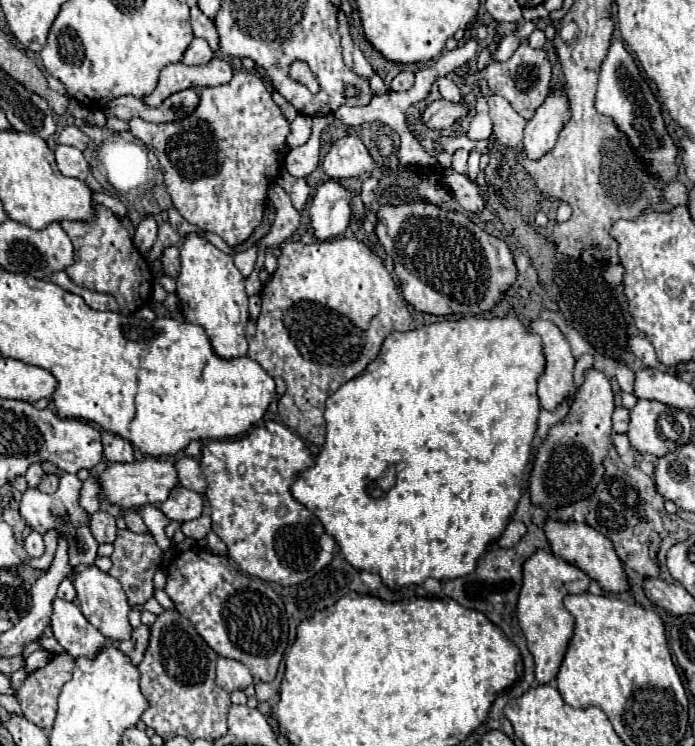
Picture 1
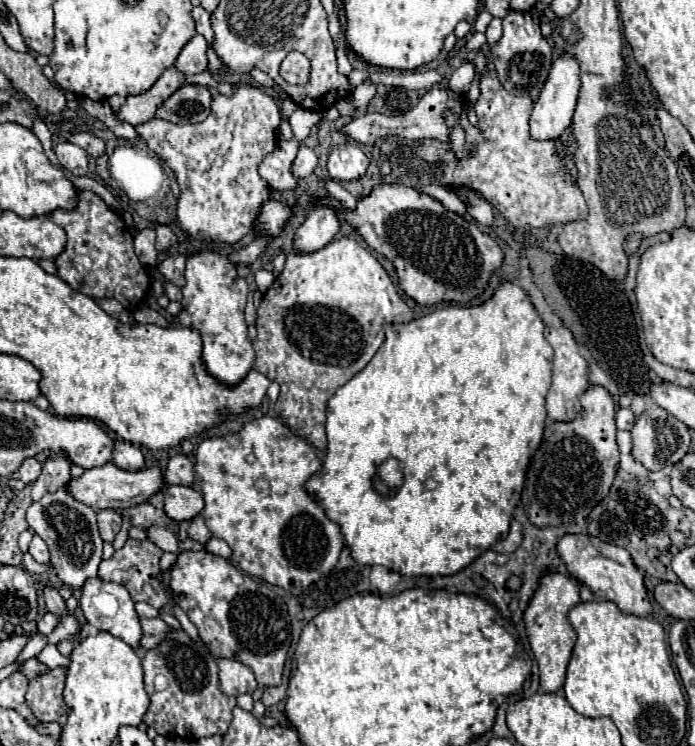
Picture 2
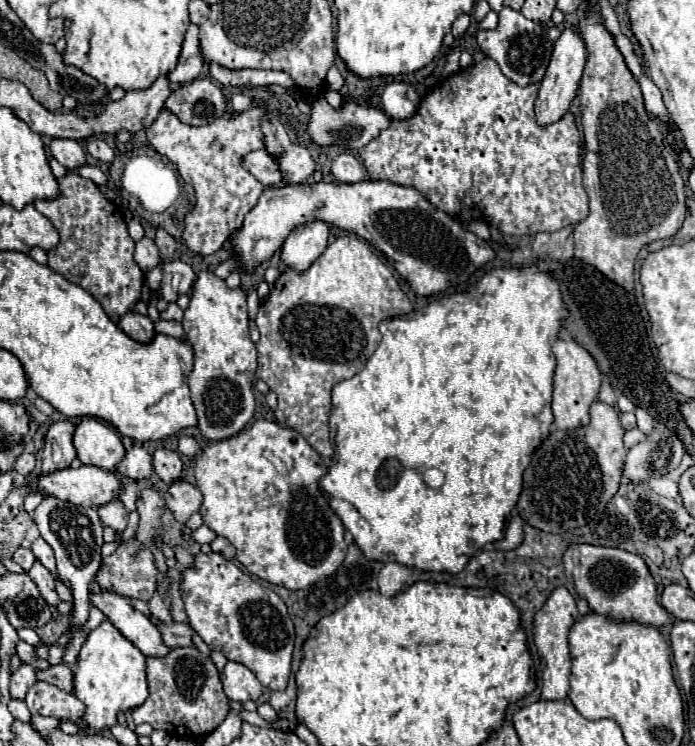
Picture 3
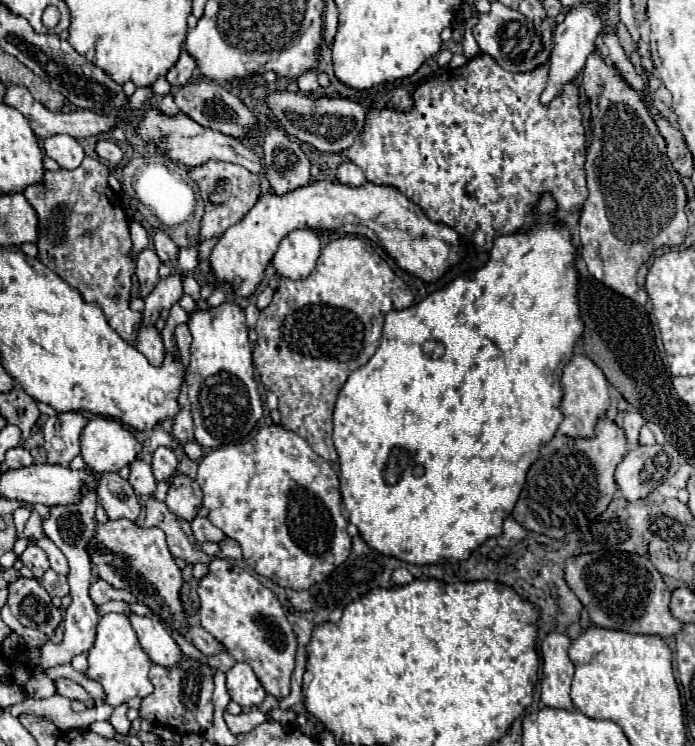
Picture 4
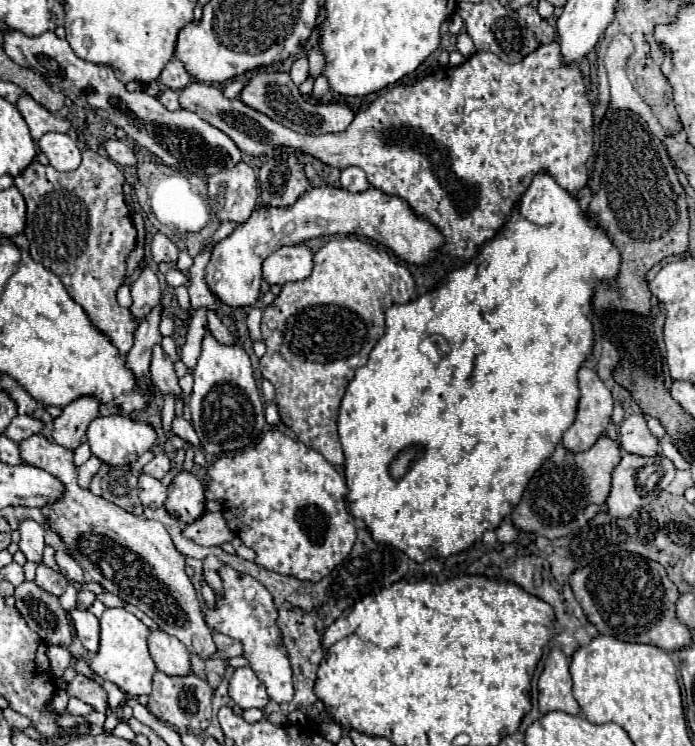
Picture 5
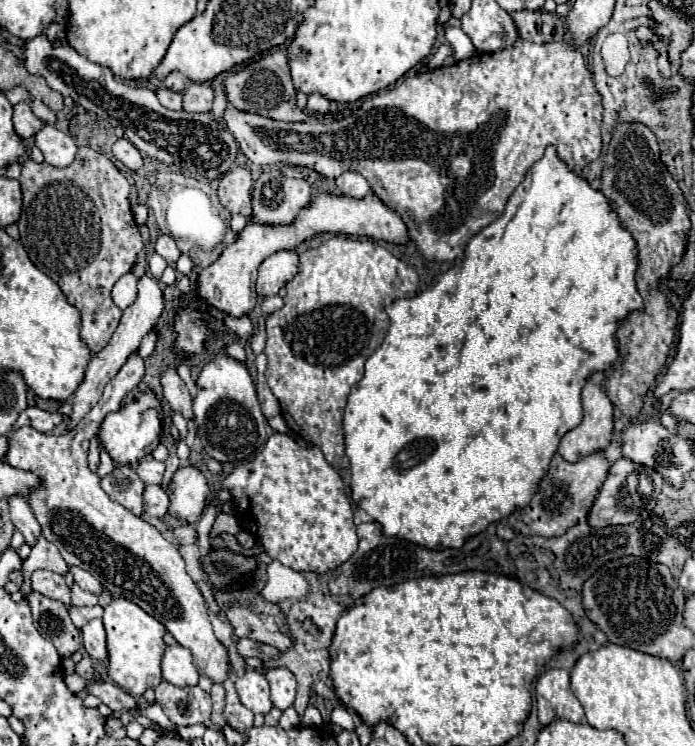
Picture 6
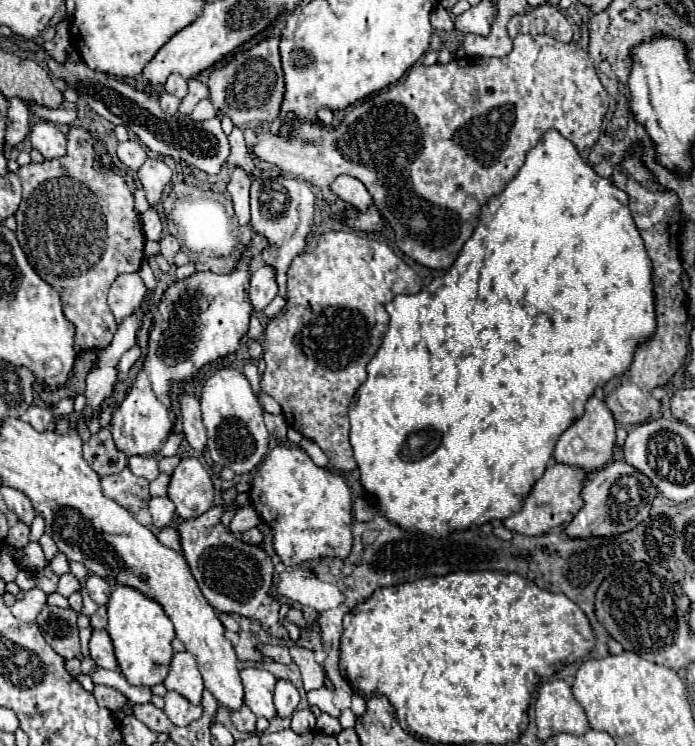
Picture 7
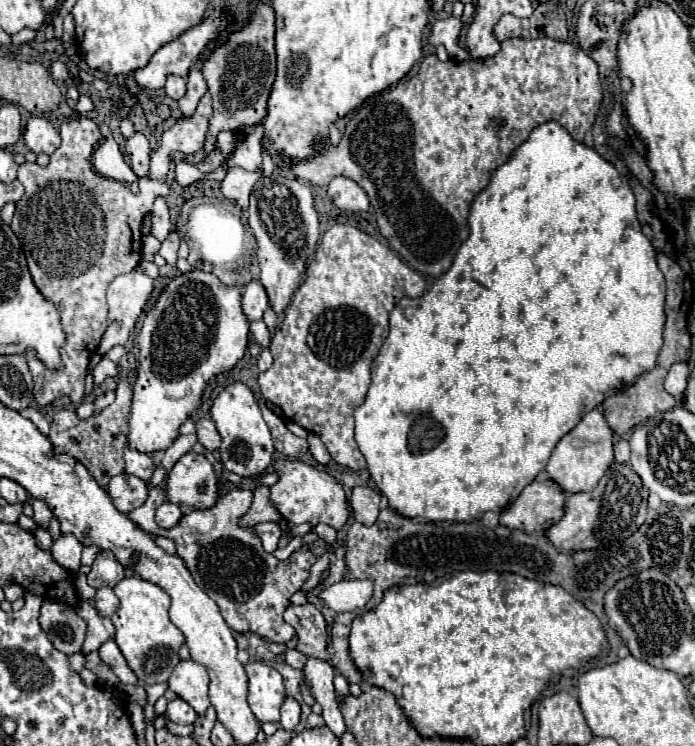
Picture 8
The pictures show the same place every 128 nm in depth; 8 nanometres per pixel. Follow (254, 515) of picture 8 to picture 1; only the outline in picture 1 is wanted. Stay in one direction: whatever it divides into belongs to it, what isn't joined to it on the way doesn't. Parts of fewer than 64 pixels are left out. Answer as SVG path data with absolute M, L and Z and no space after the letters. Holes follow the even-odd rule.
M202 514L196 520L184 522L182 524L182 532L184 532L184 536L188 536L192 540L204 540L206 534L210 532L210 516L208 514Z

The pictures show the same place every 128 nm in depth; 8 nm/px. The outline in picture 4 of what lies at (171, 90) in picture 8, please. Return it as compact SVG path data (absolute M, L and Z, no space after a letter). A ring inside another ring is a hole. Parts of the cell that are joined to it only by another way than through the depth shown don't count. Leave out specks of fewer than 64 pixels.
M182 50L178 62L168 70L166 80L168 80L172 86L184 86L184 84L188 84L188 80L192 78L194 68L196 68L194 58L192 58L186 50Z

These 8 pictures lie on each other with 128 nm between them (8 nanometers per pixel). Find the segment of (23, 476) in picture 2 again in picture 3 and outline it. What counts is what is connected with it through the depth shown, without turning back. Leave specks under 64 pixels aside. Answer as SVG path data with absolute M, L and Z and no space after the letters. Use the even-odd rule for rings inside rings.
M30 452L20 454L20 456L16 458L16 462L14 462L14 470L16 470L18 474L22 474L22 476L28 476L28 474L34 470L34 466L36 466L36 458L34 458L34 454L30 454Z

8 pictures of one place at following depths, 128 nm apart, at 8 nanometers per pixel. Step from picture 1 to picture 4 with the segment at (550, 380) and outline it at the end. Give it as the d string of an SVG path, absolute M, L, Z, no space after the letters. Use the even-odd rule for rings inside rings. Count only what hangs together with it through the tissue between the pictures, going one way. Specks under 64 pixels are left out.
M574 354L568 366L562 374L562 388L564 388L564 400L562 400L562 414L564 422L560 424L558 432L570 438L594 438L594 426L598 418L606 414L610 392L608 392L608 380L602 374L602 370L586 356Z

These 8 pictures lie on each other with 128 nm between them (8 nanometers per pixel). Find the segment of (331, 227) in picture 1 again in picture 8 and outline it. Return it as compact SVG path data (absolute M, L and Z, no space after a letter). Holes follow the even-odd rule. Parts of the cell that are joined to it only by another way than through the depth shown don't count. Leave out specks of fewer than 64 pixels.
M250 282L248 286L244 286L242 312L244 312L246 320L248 322L262 320L262 314L266 308L268 308L268 296L266 296L264 286L260 282Z

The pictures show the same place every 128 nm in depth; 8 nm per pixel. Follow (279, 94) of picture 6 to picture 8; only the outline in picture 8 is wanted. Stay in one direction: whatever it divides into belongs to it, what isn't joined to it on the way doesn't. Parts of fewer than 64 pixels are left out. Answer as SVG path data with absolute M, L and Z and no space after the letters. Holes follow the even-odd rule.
M262 2L252 12L244 30L228 34L224 44L218 44L202 64L202 74L208 82L208 92L212 94L214 114L208 120L210 128L206 132L204 156L214 148L212 140L222 130L238 130L246 124L256 124L266 116L266 98L270 96L270 86L276 74L276 52L274 52L274 10L270 4Z

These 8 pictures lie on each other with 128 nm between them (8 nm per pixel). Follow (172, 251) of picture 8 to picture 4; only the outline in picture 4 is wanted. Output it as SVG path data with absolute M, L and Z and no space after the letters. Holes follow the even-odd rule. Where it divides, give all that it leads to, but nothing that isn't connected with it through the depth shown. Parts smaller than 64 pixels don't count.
M158 230L154 234L154 252L158 254L158 258L166 264L170 262L176 262L176 256L178 256L178 246L170 240L170 236L162 230Z

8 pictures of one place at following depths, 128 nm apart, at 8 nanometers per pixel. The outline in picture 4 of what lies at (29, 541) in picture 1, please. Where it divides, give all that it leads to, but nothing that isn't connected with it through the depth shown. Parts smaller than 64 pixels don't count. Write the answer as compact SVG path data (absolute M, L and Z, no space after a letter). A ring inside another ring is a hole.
M46 536L40 538L40 540L38 540L38 546L42 546L42 550L46 552L52 570L56 570L58 574L68 574L68 562L66 562L66 556L60 552L60 548L58 548L50 538L46 538Z

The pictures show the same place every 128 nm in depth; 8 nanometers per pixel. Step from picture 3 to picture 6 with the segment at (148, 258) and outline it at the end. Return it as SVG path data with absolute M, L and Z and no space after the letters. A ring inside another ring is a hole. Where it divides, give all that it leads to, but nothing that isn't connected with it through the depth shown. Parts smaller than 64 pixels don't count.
M144 274L138 280L138 298L136 298L136 302L122 312L122 318L120 318L120 324L118 324L116 332L112 334L110 342L98 354L94 354L94 358L90 360L90 364L86 368L82 384L78 386L78 390L72 396L72 408L74 408L74 412L72 412L70 420L68 420L68 428L74 428L96 406L96 402L102 396L102 390L104 390L106 382L110 378L114 378L114 374L122 368L122 364L128 360L128 356L140 346L142 338L152 330L152 326L156 324L156 320L160 318L160 314L162 314L162 288L158 286L158 280L154 280L152 276Z

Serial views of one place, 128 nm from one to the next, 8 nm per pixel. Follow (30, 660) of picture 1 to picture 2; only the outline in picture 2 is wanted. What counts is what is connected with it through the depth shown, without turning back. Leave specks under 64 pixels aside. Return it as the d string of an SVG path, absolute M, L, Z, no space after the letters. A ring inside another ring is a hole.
M48 644L48 646L40 652L38 660L40 660L42 664L46 664L48 668L68 668L68 666L70 666L70 658L66 658L66 656L56 656L56 646L54 646L54 644Z

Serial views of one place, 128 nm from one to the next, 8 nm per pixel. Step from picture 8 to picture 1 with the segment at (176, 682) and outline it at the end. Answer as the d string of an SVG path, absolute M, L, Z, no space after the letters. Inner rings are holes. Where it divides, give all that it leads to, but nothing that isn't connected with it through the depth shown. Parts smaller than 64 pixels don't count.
M78 566L78 570L74 572L74 588L78 592L80 610L82 610L84 618L94 628L98 628L108 640L122 642L122 640L128 640L132 636L132 626L128 622L130 604L128 604L126 594L116 578L108 576L106 572L98 570L96 566Z

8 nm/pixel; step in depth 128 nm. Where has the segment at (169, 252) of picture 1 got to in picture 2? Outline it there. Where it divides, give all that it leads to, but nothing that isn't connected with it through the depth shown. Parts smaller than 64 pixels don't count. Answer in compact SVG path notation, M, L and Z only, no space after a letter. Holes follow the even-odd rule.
M182 254L168 256L164 262L158 264L158 272L164 276L164 280L178 286L178 288L182 288L186 284L184 270L186 270L186 258Z

